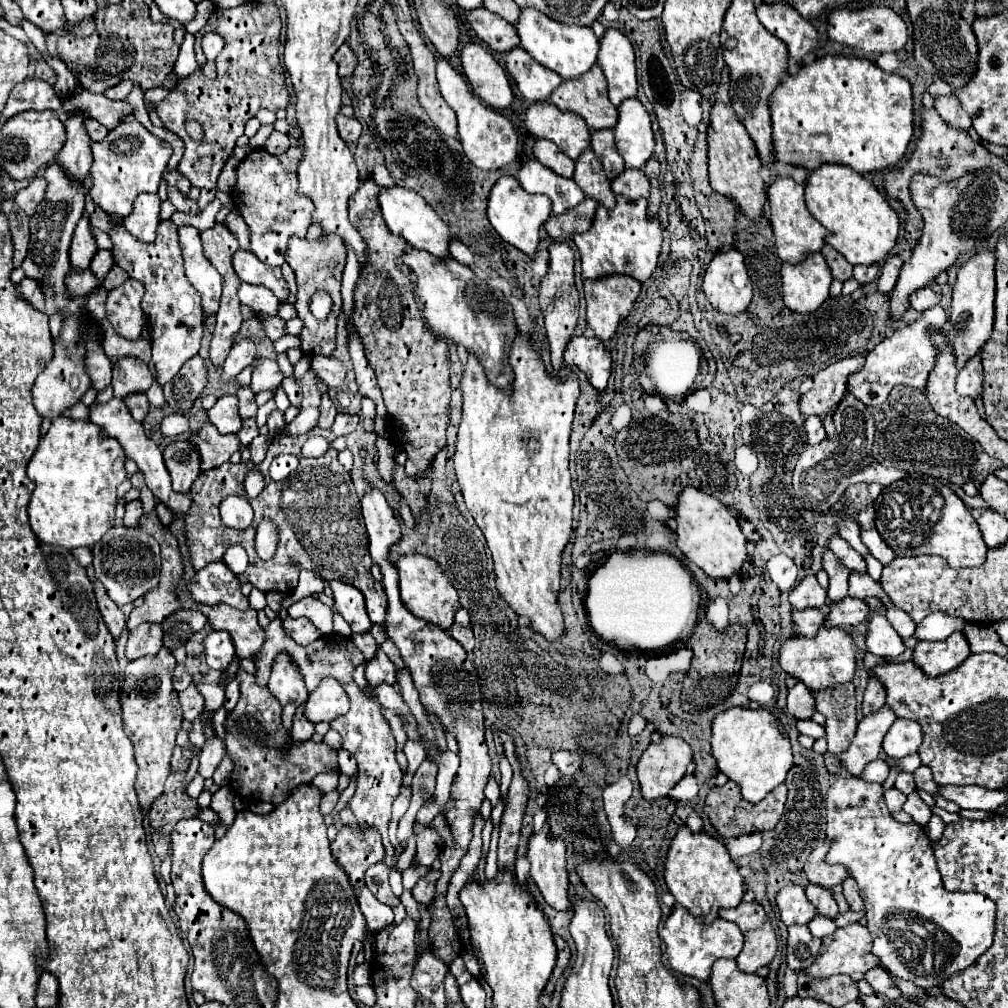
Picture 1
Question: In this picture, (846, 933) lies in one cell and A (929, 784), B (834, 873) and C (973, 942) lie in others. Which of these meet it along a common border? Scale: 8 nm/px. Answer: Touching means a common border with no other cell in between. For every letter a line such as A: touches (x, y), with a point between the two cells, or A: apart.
A: apart
B: apart
C: touches (872, 945)

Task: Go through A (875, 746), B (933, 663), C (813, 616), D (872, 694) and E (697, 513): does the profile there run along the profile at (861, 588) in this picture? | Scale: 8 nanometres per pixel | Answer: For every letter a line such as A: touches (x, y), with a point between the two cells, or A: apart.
A: apart
B: apart
C: apart
D: apart
E: apart

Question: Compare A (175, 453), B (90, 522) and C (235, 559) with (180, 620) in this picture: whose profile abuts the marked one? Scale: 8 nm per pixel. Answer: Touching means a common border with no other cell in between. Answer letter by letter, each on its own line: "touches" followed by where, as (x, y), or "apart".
A: apart
B: apart
C: apart

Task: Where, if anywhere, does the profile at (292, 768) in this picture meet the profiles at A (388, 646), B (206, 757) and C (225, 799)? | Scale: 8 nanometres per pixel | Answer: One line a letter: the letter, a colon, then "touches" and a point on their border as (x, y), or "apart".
A: apart
B: touches (225, 746)
C: touches (231, 789)

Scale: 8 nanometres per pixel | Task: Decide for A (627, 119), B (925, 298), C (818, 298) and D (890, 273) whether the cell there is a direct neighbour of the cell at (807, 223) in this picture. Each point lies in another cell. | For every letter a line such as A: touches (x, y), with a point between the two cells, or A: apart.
A: apart
B: apart
C: touches (802, 260)
D: apart

